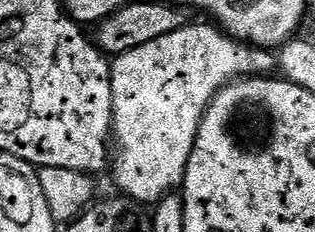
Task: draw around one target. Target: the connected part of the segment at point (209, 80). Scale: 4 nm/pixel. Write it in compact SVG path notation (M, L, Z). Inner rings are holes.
M189 22L174 33L166 33L166 37L157 37L111 60L112 133L115 150L116 147L120 150L114 155L116 183L127 198L141 205L155 205L183 184L206 109L223 87L245 77L268 77L277 70L277 56L269 48L242 43L219 26L208 23Z

